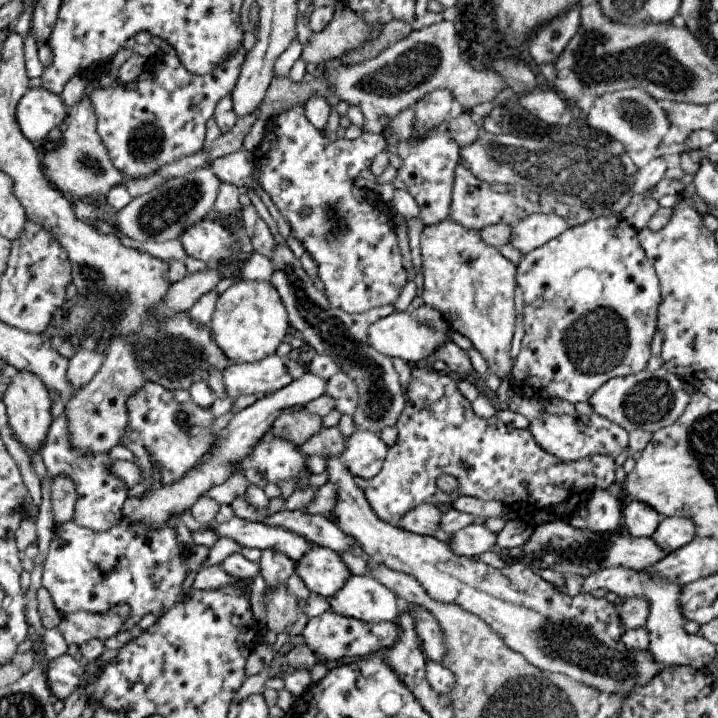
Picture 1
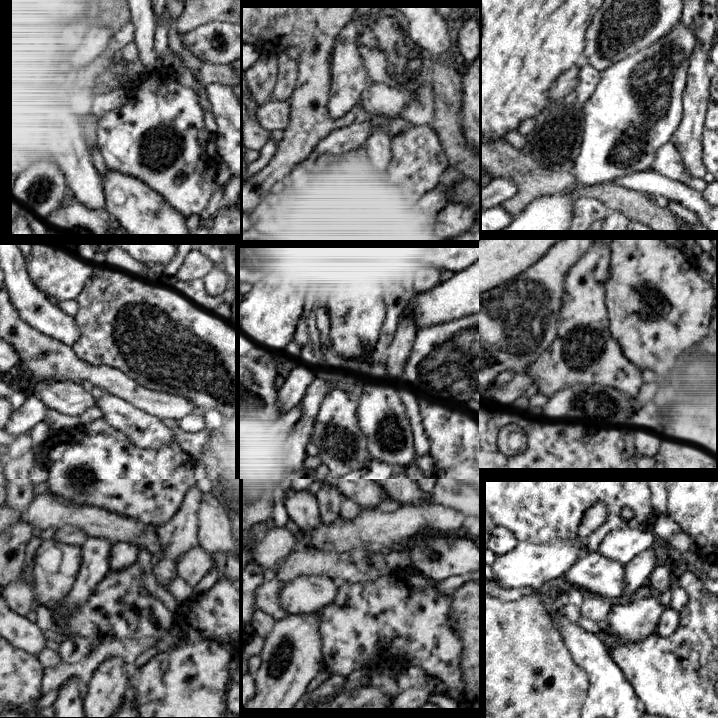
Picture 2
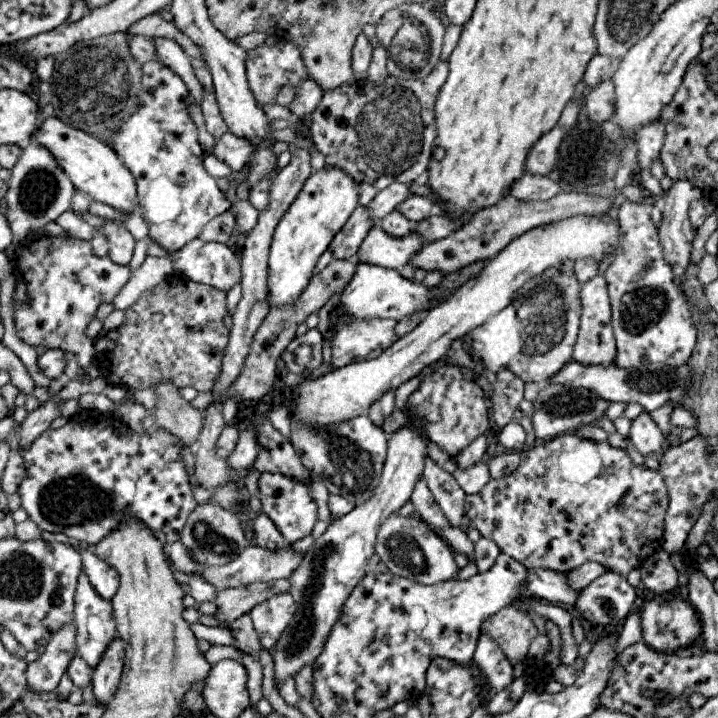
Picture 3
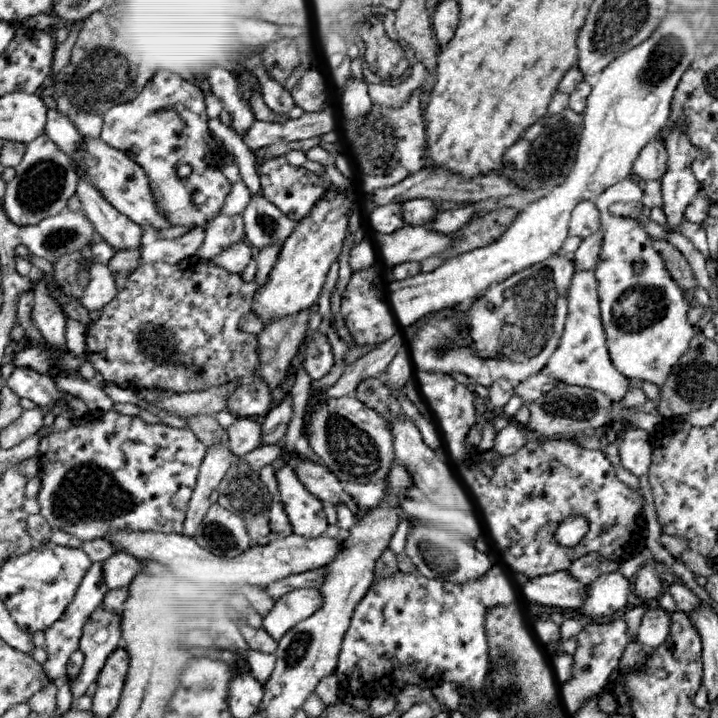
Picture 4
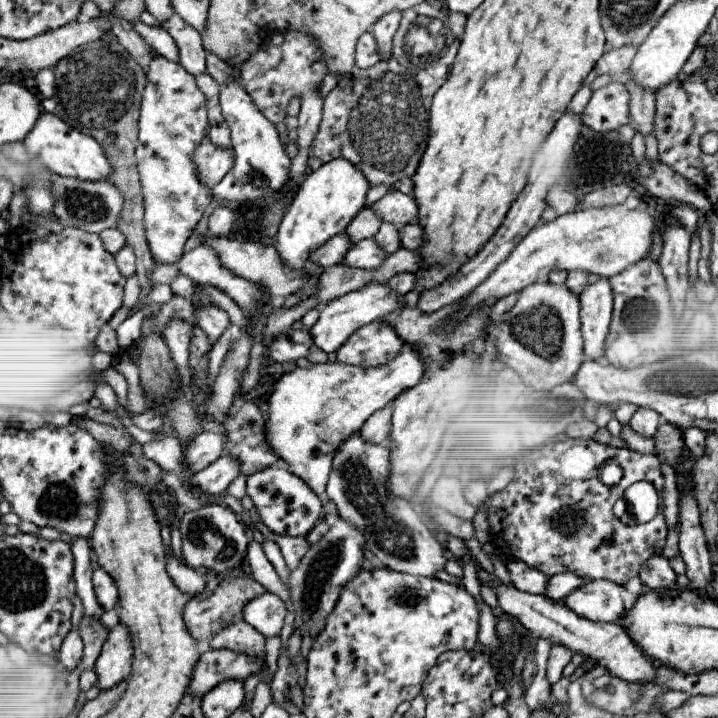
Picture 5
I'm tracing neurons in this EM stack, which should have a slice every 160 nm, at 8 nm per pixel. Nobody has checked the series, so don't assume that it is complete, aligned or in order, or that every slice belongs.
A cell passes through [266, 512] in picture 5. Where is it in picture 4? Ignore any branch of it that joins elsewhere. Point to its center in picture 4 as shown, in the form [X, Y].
[306, 514]

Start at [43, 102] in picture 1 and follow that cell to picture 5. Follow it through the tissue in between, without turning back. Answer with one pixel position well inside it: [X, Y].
[4, 114]

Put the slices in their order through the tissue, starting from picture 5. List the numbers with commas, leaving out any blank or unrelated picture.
5, 3, 4, 2, 1

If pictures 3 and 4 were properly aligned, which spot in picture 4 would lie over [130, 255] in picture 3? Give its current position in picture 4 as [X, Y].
[138, 252]

